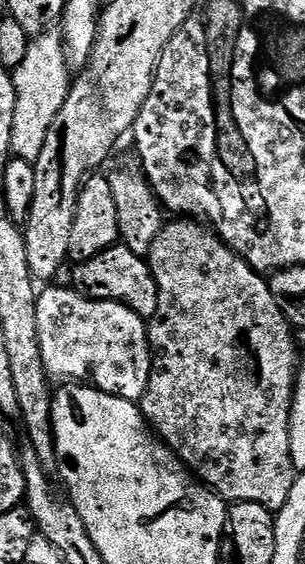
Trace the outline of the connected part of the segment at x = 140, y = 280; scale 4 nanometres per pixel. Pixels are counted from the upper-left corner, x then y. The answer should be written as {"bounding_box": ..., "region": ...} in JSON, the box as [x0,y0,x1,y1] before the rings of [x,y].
{"bounding_box":[77,243,158,319],"region":[[[117,243],[96,254],[77,266],[77,288],[87,297],[97,301],[111,301],[128,307],[136,315],[144,319],[152,319],[158,313],[158,288],[156,279],[150,270],[147,258],[136,255],[136,251],[128,251],[124,244]]]}

